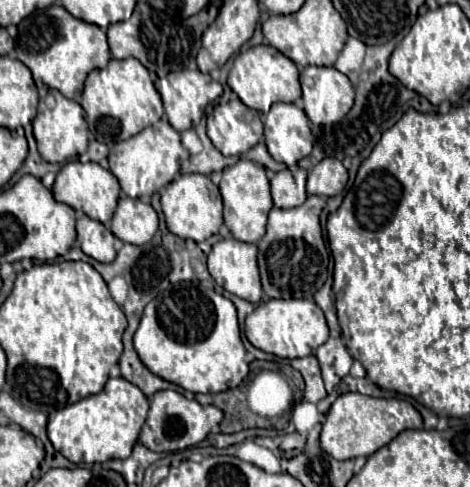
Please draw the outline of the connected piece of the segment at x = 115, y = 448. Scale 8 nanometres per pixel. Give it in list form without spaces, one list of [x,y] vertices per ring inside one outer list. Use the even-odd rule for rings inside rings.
[[[123,377],[109,379],[101,393],[67,405],[49,419],[47,435],[53,447],[75,465],[93,465],[109,459],[127,459],[147,419],[149,401],[139,387]]]

